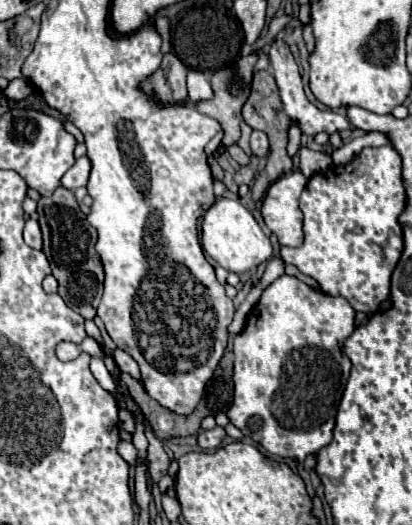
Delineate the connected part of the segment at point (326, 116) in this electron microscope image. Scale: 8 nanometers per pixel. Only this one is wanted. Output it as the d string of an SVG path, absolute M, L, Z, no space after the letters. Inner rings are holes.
M275 41L271 45L271 51L269 51L269 59L271 59L271 69L273 69L273 75L275 75L275 81L277 81L277 87L279 87L279 95L281 95L281 101L285 105L285 113L297 121L297 125L301 127L303 133L307 135L315 135L319 131L325 131L325 133L335 133L335 131L345 131L351 127L349 119L345 115L339 115L335 111L321 111L317 109L315 105L311 105L303 93L303 83L301 83L301 75L299 75L299 67L291 55L291 49L285 41Z

